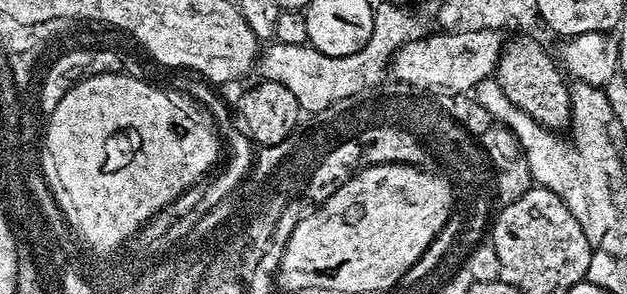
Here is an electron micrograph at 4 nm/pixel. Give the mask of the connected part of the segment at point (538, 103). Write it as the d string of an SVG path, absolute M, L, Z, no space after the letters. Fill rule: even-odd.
M524 35L520 41L514 41L503 48L499 55L496 80L500 91L520 111L524 111L538 125L551 131L562 131L570 124L570 85L560 68L559 62L546 54L541 43L533 36ZM566 80L566 81L565 81Z

